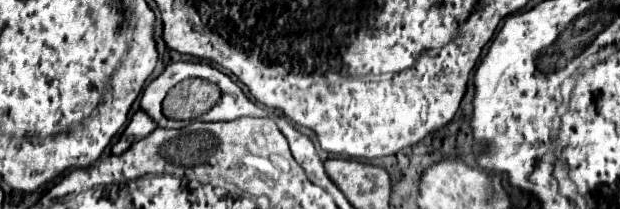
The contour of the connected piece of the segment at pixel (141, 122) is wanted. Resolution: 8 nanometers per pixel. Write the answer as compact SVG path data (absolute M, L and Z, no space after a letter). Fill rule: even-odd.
M137 111L137 113L131 117L129 125L125 127L125 131L121 133L121 137L115 141L115 145L113 145L113 149L111 149L113 155L121 155L123 151L127 151L127 149L131 147L131 143L135 143L135 141L139 141L141 137L149 135L153 129L157 129L157 125L147 117L147 113Z

